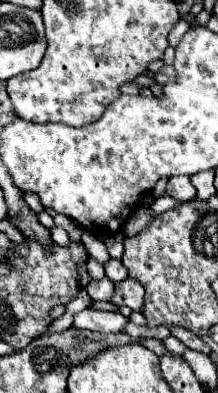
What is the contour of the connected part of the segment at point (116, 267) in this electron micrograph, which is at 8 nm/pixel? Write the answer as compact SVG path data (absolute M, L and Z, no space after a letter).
M110 258L110 260L104 265L105 275L112 280L112 282L122 282L128 278L126 274L126 268L122 266L121 260Z

